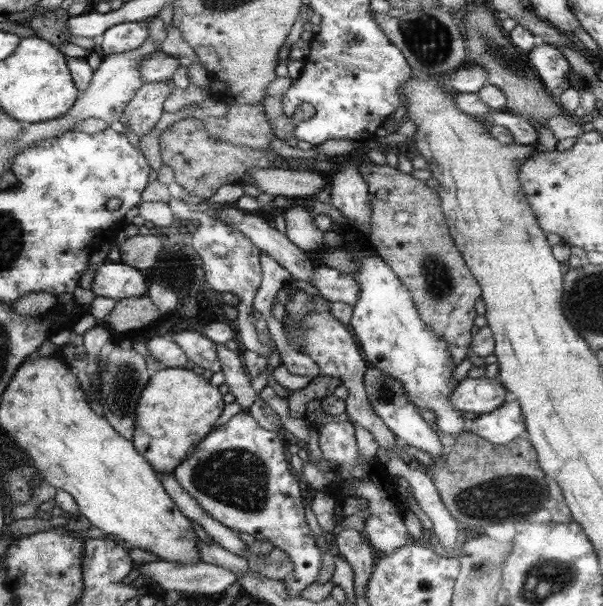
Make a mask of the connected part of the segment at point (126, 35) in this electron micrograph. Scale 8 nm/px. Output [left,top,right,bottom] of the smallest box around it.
[101,22,148,55]

